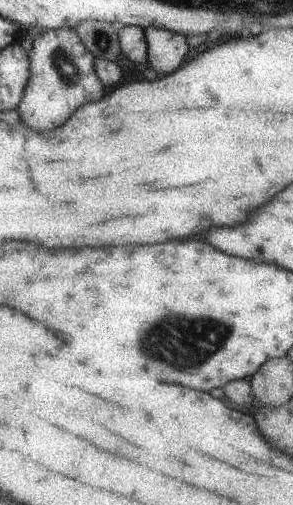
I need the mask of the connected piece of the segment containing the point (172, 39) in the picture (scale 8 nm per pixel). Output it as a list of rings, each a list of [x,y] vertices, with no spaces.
[[[163,27],[145,29],[148,40],[148,60],[159,74],[169,74],[181,68],[191,50],[187,35]]]

